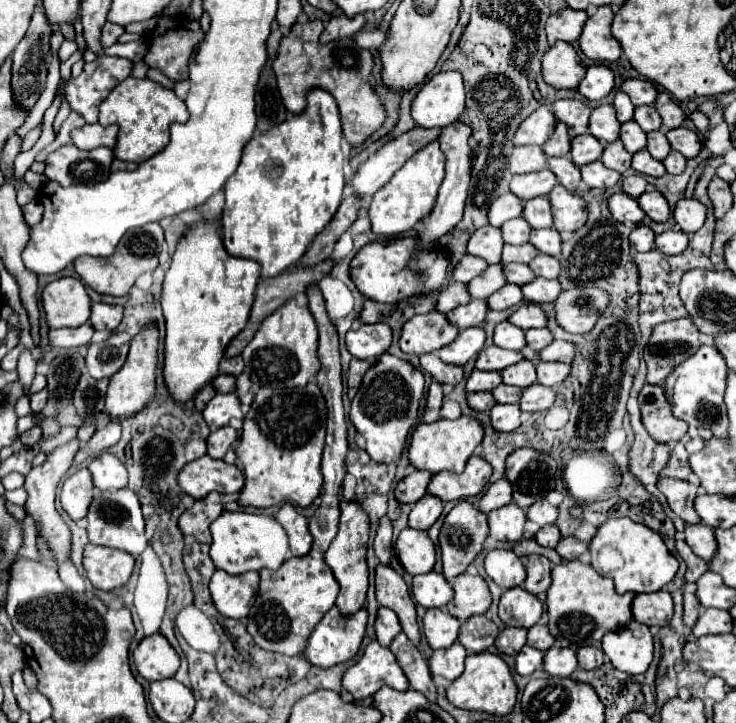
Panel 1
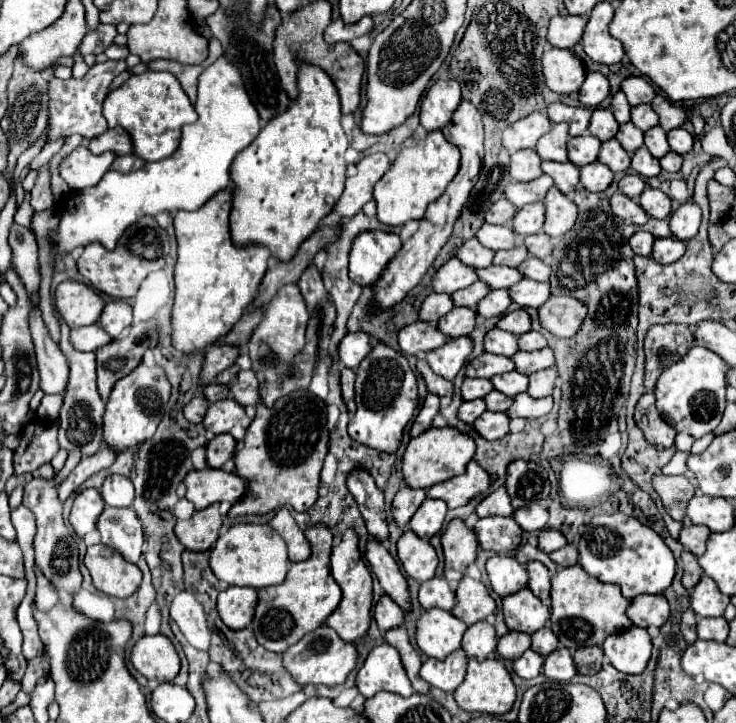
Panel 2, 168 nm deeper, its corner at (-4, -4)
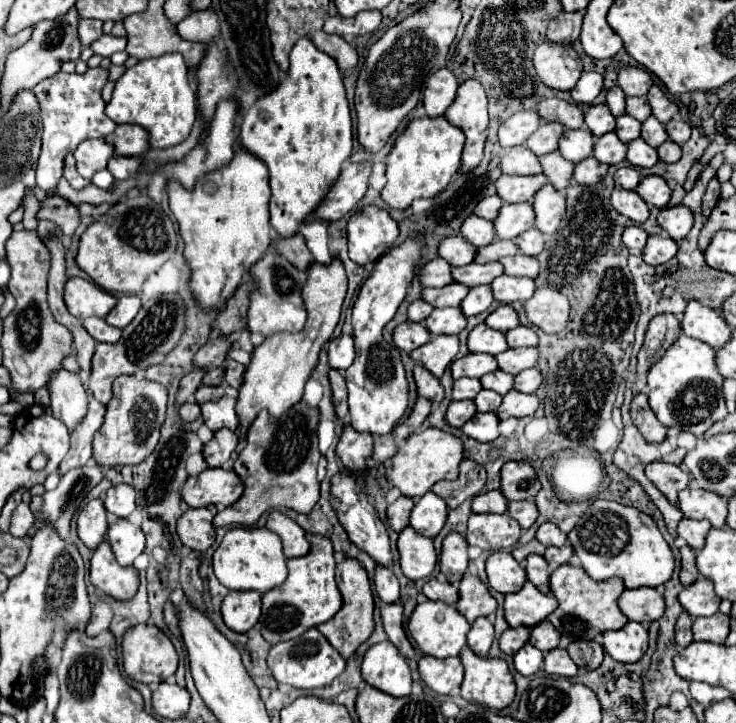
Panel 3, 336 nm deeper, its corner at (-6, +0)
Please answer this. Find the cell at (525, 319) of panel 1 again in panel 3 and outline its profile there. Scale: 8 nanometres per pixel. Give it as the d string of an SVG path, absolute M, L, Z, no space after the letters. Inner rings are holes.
M499 306L495 312L489 314L489 318L485 320L485 324L493 330L499 330L499 332L509 332L513 328L517 328L521 322L519 322L519 316L517 312L511 308L511 306Z

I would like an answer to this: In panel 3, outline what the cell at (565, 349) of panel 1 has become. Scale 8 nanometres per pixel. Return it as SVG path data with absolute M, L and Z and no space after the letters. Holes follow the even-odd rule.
M509 348L495 356L499 362L499 368L509 374L519 374L521 370L533 368L539 362L539 350L537 348Z

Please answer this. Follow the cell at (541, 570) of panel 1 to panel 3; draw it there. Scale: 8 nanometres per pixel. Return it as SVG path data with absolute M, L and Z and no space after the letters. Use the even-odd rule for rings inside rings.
M529 554L527 558L527 580L533 582L543 594L551 594L549 590L549 566L547 560L539 554Z

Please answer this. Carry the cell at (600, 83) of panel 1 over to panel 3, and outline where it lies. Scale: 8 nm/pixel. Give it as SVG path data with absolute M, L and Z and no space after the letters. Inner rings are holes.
M583 72L575 88L571 90L571 98L577 104L591 104L601 90L603 90L603 76L597 72Z

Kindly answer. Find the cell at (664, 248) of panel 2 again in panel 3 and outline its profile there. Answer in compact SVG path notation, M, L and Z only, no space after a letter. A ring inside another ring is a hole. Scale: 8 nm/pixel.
M659 234L659 236L649 236L647 240L647 246L643 250L643 260L647 264L653 264L653 266L659 266L659 264L665 264L669 262L679 250L679 244L677 240L669 238L667 234Z

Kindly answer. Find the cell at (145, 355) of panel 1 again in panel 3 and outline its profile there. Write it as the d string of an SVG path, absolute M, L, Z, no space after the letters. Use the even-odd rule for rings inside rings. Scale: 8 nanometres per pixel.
M123 376L113 382L113 398L107 404L107 414L101 428L93 436L93 458L99 466L119 466L119 464L139 464L147 458L157 440L159 428L165 422L167 412L167 388L159 382Z

